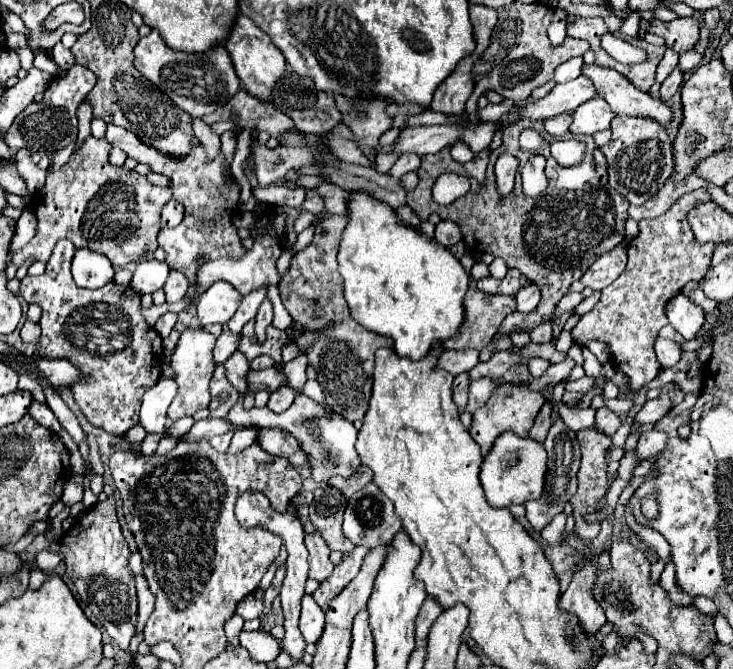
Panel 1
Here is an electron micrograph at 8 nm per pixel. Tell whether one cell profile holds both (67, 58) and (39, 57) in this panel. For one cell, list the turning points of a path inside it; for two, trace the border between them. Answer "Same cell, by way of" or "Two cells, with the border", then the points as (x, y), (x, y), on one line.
Two cells, with the border (50, 54), (61, 69)

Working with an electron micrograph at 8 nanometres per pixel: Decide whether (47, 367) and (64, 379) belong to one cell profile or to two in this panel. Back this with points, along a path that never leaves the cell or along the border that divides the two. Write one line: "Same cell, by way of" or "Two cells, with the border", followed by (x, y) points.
Same cell, by way of (57, 370)

